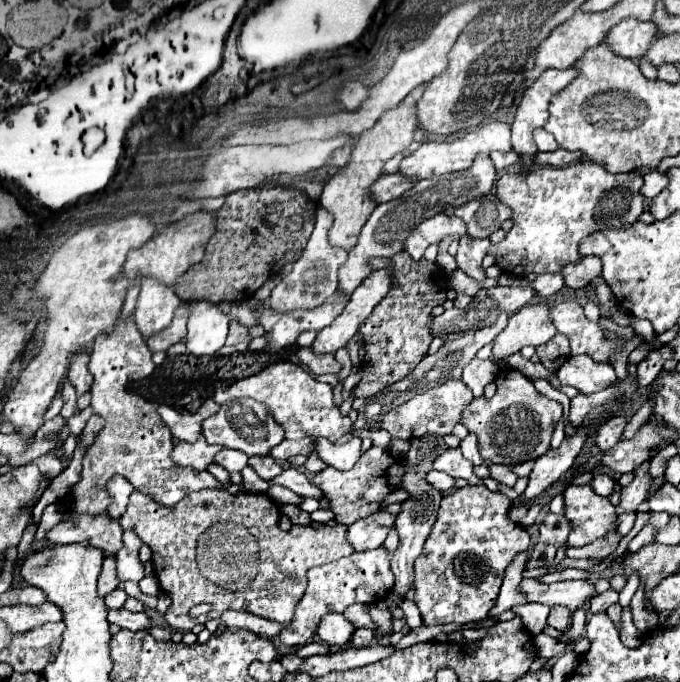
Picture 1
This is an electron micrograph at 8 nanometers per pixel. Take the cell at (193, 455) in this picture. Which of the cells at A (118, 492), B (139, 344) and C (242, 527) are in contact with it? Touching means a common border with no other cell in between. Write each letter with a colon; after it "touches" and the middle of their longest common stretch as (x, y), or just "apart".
A: apart
B: touches (183, 465)
C: apart

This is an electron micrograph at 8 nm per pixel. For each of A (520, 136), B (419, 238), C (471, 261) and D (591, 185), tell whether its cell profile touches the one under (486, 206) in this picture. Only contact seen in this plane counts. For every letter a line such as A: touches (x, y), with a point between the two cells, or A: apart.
A: apart
B: touches (462, 221)
C: touches (477, 237)
D: touches (504, 204)

